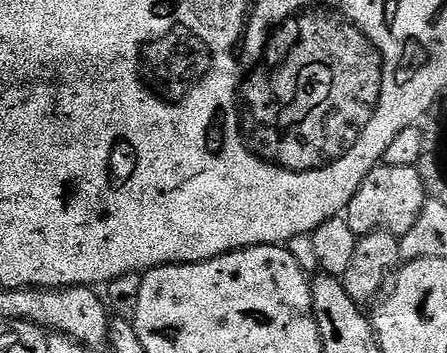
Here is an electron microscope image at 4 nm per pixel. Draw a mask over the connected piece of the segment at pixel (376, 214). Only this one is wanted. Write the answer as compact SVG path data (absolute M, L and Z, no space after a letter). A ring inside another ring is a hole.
M380 164L365 176L357 196L349 200L345 217L349 228L353 228L356 236L362 236L374 230L388 230L390 234L402 236L413 228L422 208L429 199L427 186L423 183L420 171L413 166L397 168Z

